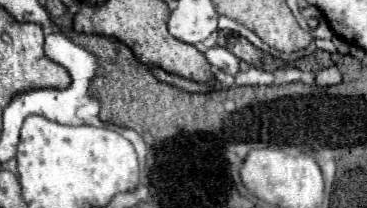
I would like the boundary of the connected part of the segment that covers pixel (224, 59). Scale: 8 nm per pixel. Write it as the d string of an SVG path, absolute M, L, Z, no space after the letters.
M223 47L205 49L205 57L213 67L217 67L217 69L229 73L229 75L237 75L239 73L239 59L231 51L227 51Z

